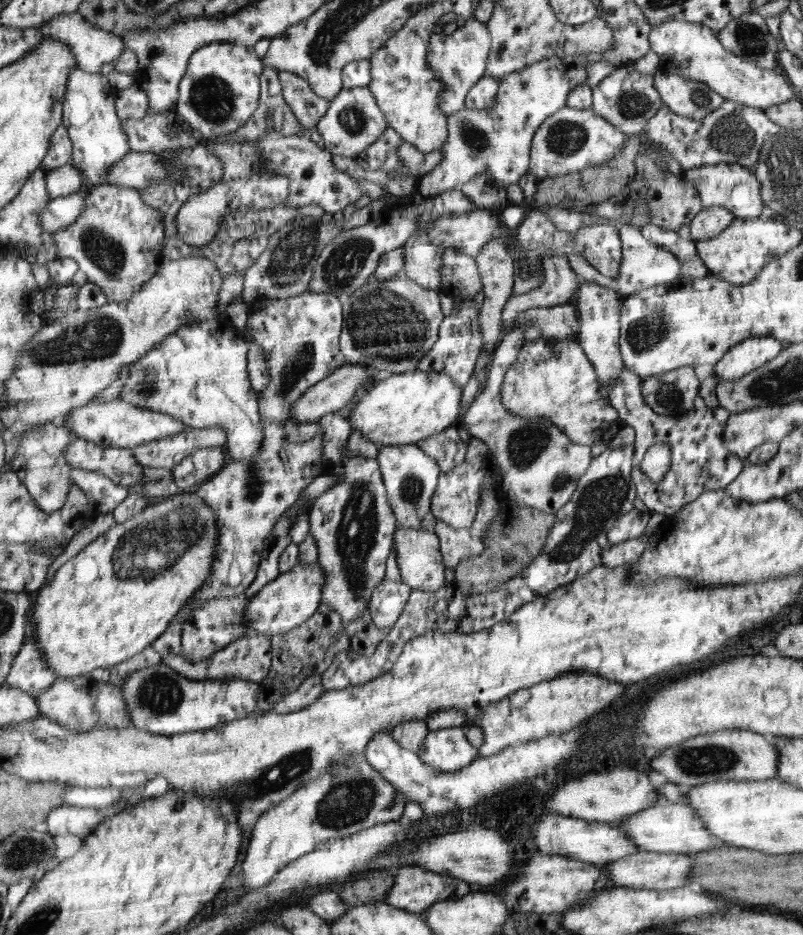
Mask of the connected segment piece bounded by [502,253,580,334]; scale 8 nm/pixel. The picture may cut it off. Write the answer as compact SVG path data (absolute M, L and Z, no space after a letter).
M548 253L543 260L544 282L535 290L520 295L511 295L503 308L503 334L519 326L521 315L536 307L553 307L572 302L580 278L570 267L564 253Z

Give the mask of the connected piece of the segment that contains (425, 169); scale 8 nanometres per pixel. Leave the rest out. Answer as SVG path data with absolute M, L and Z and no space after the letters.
M403 142L397 148L397 154L397 160L406 167L406 170L402 170L402 172L412 177L421 178L442 161L442 147L434 152L424 154L414 144Z

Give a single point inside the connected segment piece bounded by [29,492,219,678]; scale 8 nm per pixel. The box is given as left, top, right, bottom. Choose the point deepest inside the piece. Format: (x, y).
(116, 597)

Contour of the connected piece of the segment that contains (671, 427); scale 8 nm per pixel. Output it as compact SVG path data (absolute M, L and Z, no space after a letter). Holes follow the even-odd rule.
M623 366L622 372L611 382L608 400L619 412L620 419L636 431L634 470L631 475L638 487L638 499L644 502L650 512L662 513L668 517L680 511L686 504L697 500L703 493L709 492L708 490L723 490L740 474L746 462L734 456L724 446L724 441L721 440L723 425L716 420L713 410L706 407L701 398L696 400L692 411L671 419L654 412L644 403L641 394L642 382L638 374ZM656 443L668 443L672 447L672 464L664 478L654 482L640 469L640 460L645 457L650 446Z

